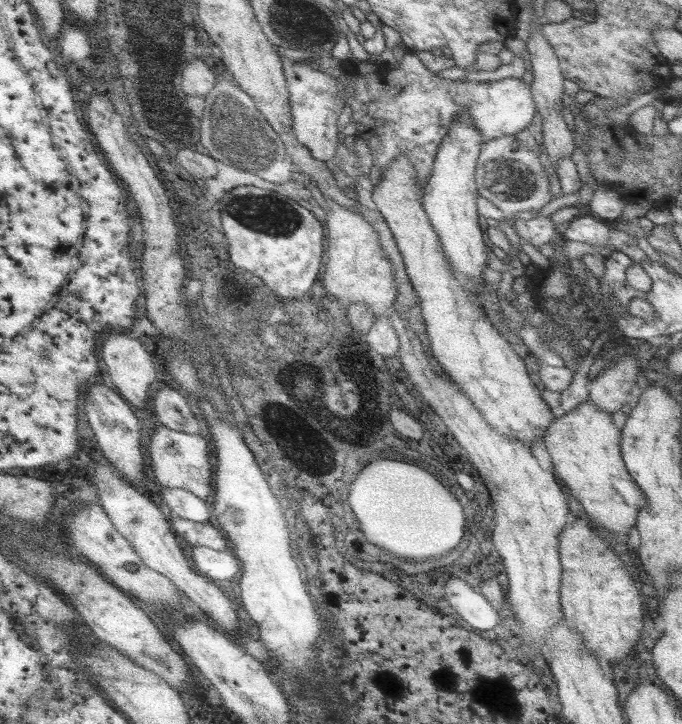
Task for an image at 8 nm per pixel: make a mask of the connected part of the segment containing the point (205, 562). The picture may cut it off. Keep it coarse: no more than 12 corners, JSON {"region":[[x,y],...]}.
{"region":[[192,548],[195,572],[214,582],[241,573],[230,550]]}

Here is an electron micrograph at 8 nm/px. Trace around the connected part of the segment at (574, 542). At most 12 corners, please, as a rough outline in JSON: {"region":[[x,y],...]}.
{"region":[[586,520],[558,535],[563,620],[610,666],[642,596]]}

